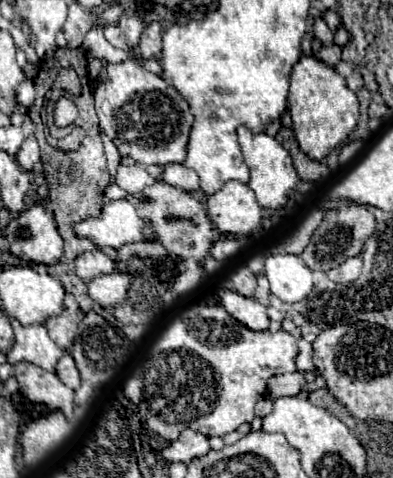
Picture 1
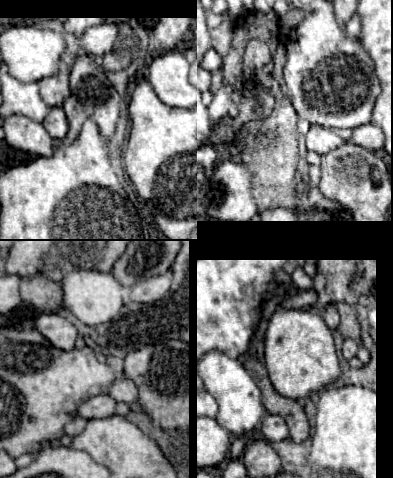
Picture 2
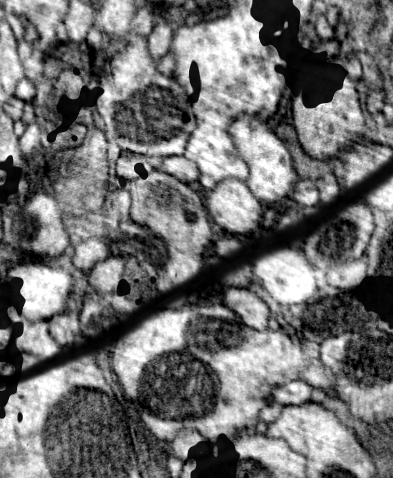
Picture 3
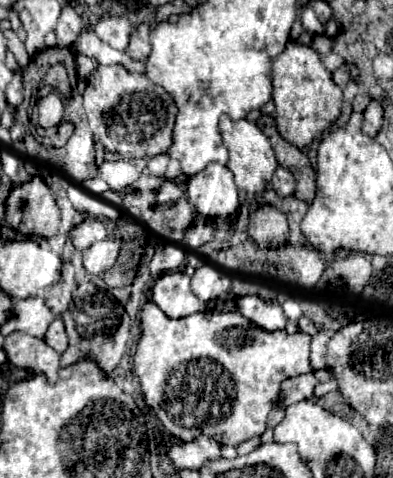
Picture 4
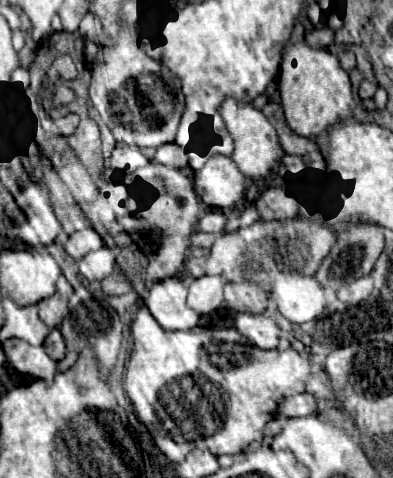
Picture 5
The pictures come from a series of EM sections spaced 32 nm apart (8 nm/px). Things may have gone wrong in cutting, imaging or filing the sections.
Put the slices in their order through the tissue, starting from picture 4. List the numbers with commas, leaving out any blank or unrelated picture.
4, 1, 5, 3, 2

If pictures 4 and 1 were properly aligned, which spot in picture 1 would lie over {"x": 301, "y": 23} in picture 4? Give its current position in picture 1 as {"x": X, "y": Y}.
{"x": 312, "y": 31}

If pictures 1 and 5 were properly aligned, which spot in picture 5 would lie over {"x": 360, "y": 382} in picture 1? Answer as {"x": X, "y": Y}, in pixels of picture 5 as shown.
{"x": 368, "y": 401}

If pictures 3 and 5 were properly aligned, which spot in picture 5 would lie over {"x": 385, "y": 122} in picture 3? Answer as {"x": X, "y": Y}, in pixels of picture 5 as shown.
{"x": 376, "y": 106}

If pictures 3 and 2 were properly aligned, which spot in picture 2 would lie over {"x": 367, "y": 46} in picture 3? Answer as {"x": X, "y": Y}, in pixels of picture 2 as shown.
{"x": 345, "y": 297}

